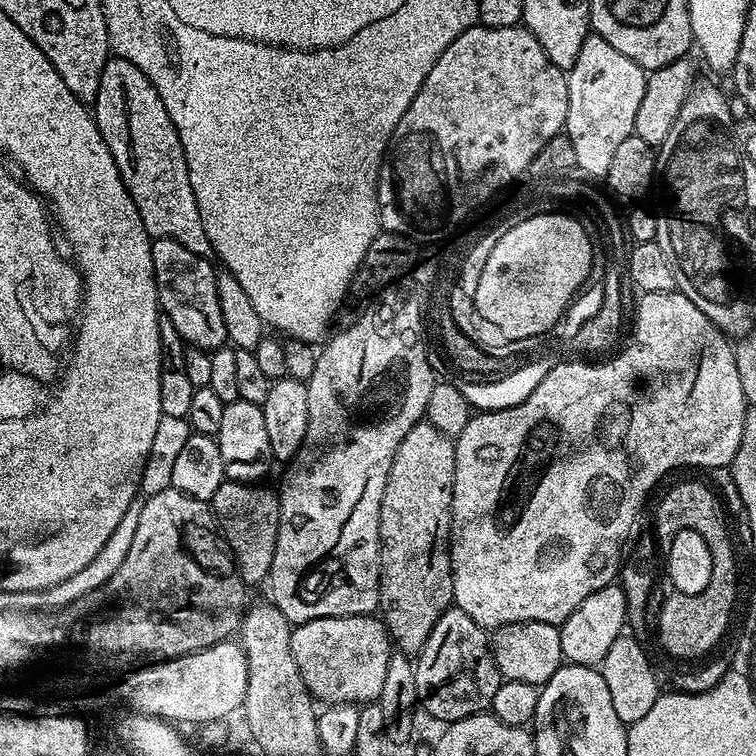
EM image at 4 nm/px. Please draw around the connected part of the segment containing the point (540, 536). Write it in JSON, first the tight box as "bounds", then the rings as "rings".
{"bounds":[452,290,750,630],"rings":[[[679,290],[674,292],[645,292],[639,298],[641,300],[640,305],[636,308],[636,333],[633,334],[632,341],[613,360],[608,360],[605,364],[553,363],[546,378],[542,378],[542,382],[538,382],[534,394],[530,394],[530,398],[526,398],[526,402],[518,402],[518,406],[510,406],[506,410],[477,411],[466,422],[466,430],[462,430],[462,434],[455,437],[456,469],[454,470],[454,486],[452,487],[452,585],[454,586],[452,599],[455,607],[470,614],[470,618],[474,618],[474,622],[478,622],[478,626],[482,629],[495,630],[507,624],[517,624],[518,622],[546,622],[557,626],[563,624],[566,618],[570,618],[570,614],[574,614],[574,610],[578,610],[578,606],[582,606],[582,602],[586,602],[586,598],[590,598],[590,594],[594,594],[594,590],[602,590],[607,584],[613,583],[619,577],[626,557],[632,552],[633,545],[642,532],[640,511],[644,508],[644,499],[647,498],[648,491],[667,472],[672,472],[675,468],[682,467],[683,464],[689,464],[692,468],[705,468],[705,470],[728,468],[732,463],[734,454],[738,454],[738,444],[742,442],[742,426],[746,418],[746,410],[750,405],[742,394],[742,382],[738,379],[733,341],[721,332],[718,326],[714,326],[714,322],[710,322],[710,318],[706,318],[706,314],[702,314],[702,310],[698,310],[698,306],[694,306],[694,302],[690,302],[690,298],[686,298],[686,294],[682,294]]]}

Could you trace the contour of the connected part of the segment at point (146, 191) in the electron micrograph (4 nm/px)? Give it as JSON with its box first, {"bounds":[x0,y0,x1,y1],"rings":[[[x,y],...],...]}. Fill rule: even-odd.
{"bounds":[92,56,212,257],"rings":[[[110,56],[102,70],[102,79],[92,104],[92,113],[99,133],[102,134],[103,141],[106,142],[115,165],[118,166],[119,174],[122,175],[123,185],[138,207],[139,217],[142,218],[148,236],[154,240],[176,241],[192,254],[209,257],[212,247],[206,235],[201,212],[198,210],[197,199],[194,198],[181,139],[178,138],[177,128],[170,121],[170,114],[167,113],[162,98],[158,97],[157,90],[142,70],[132,62]]]}

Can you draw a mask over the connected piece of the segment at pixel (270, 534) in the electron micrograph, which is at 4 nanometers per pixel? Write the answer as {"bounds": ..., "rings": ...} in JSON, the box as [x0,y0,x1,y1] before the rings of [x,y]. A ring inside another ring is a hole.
{"bounds":[210,479,280,585],"rings":[[[225,479],[211,498],[210,507],[218,521],[219,531],[228,539],[227,547],[245,585],[264,584],[274,562],[274,546],[278,542],[280,498],[263,483],[243,484]],[[232,547],[232,548],[231,548]]]}

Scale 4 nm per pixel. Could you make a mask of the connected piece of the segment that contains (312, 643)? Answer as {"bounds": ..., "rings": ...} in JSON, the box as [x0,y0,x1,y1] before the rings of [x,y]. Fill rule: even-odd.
{"bounds":[290,614,394,706],"rings":[[[369,614],[314,618],[305,624],[297,624],[292,630],[290,650],[294,654],[294,662],[298,662],[302,682],[306,682],[313,701],[324,706],[363,706],[379,701],[394,645],[383,619]]]}

